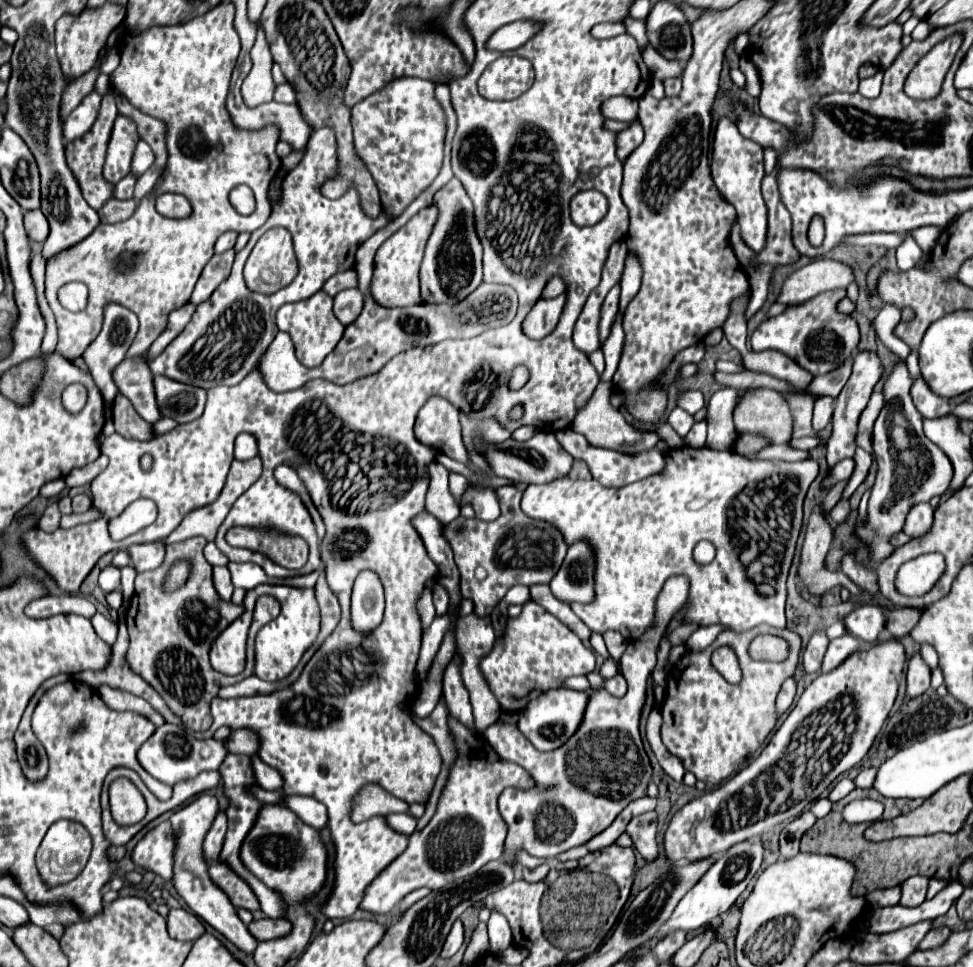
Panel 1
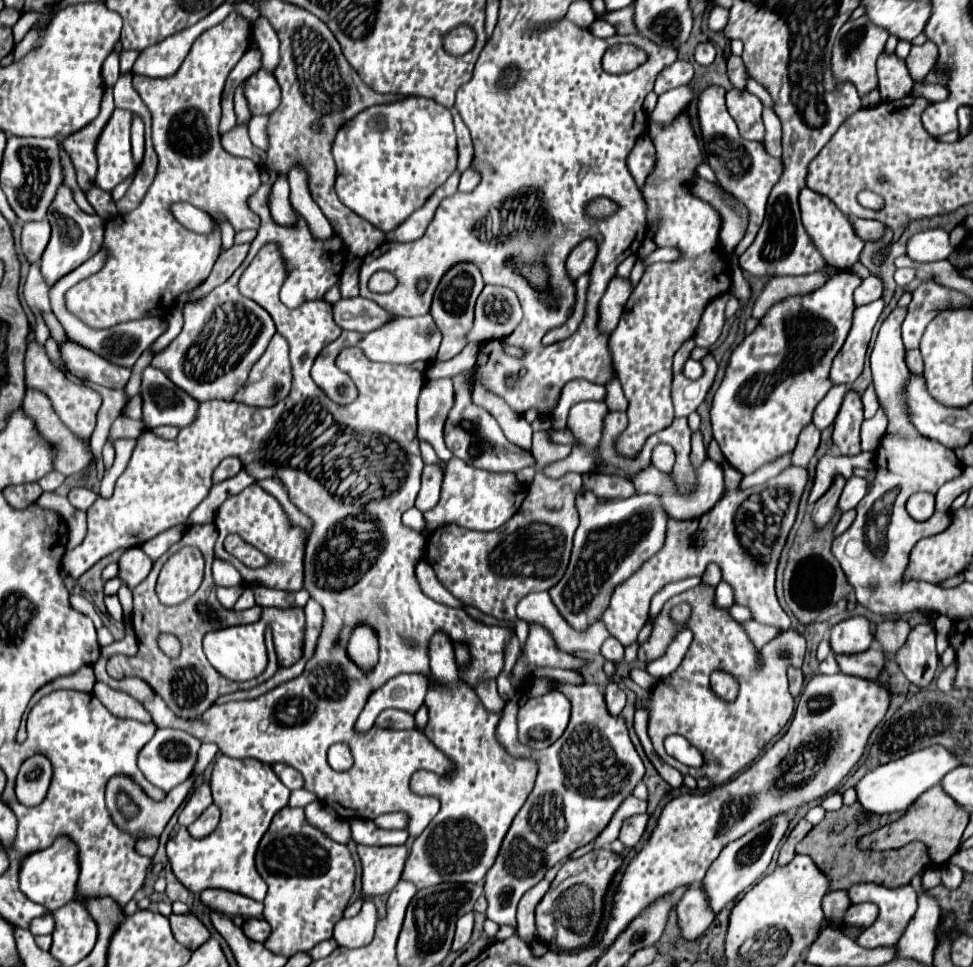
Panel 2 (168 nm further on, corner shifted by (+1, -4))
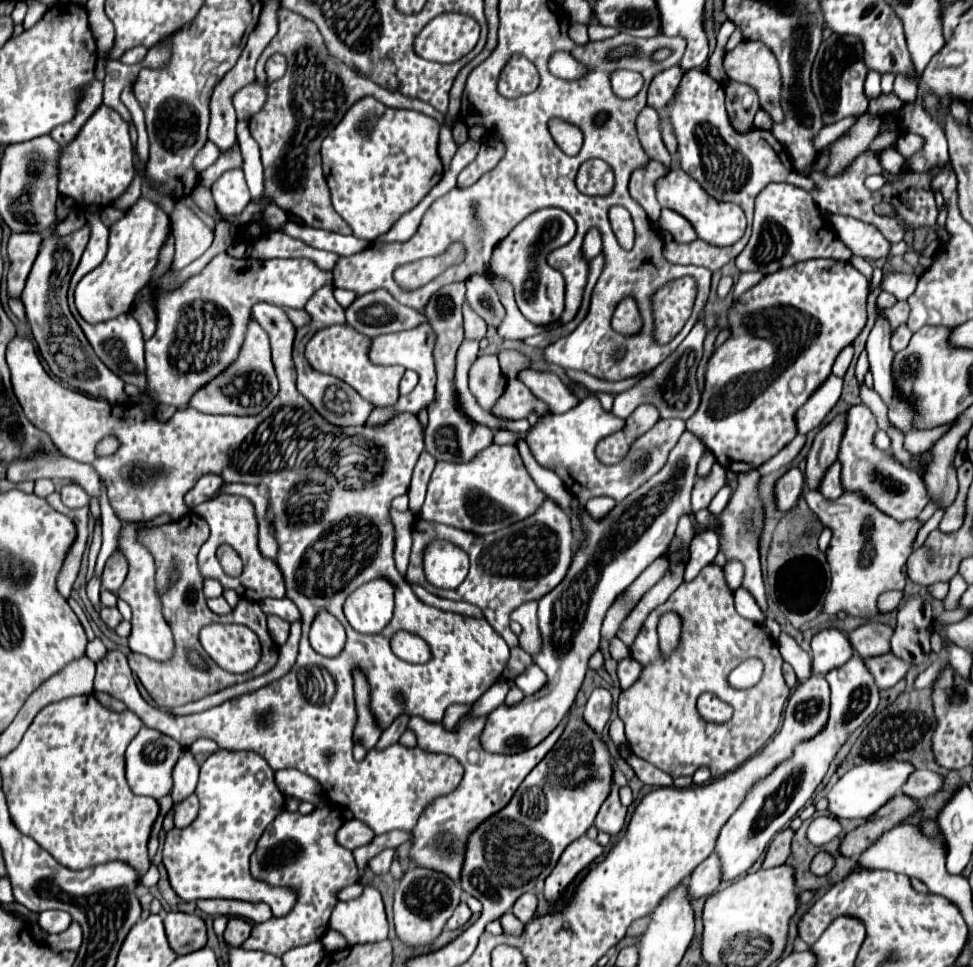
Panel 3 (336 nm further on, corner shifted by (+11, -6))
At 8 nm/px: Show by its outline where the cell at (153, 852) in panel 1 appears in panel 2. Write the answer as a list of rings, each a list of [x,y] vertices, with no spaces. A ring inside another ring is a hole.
[[[219,756],[211,772],[213,802],[221,810],[221,822],[217,828],[201,838],[191,838],[187,828],[177,824],[167,842],[167,856],[171,860],[173,874],[193,894],[201,894],[207,888],[219,888],[243,894],[257,902],[263,902],[267,884],[255,870],[255,852],[259,840],[267,832],[273,816],[289,804],[291,790],[273,772],[271,764],[255,758],[229,758]]]

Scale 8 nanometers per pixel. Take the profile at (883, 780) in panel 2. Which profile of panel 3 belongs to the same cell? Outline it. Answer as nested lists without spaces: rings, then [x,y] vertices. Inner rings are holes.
[[[869,762],[851,768],[829,792],[829,810],[835,818],[869,818],[885,802],[901,792],[901,786],[909,780],[909,774],[917,770],[911,762]]]

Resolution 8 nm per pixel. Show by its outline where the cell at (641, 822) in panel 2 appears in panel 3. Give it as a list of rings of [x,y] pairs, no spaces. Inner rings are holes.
[[[613,784],[613,790],[609,794],[609,798],[603,802],[597,818],[595,818],[595,828],[599,832],[605,832],[609,836],[617,836],[623,826],[625,826],[625,816],[627,816],[627,808],[619,802],[619,788]]]

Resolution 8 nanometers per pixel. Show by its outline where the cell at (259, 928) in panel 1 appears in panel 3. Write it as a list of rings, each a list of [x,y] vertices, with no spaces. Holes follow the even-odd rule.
[[[229,918],[229,924],[227,924],[223,938],[229,946],[241,946],[245,942],[245,938],[249,938],[251,928],[253,926],[243,918]]]

